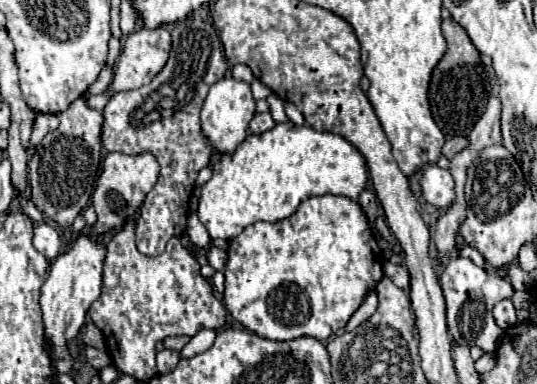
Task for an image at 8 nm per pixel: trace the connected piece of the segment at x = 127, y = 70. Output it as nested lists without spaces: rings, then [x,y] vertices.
[[[142,28],[142,30],[132,32],[128,36],[128,40],[124,42],[124,46],[122,46],[122,54],[118,58],[118,66],[114,68],[112,84],[102,94],[90,96],[88,98],[88,106],[94,108],[94,110],[102,110],[114,94],[118,94],[122,90],[132,90],[132,88],[140,88],[140,86],[148,84],[164,68],[164,64],[168,60],[168,54],[170,54],[170,32],[168,32],[168,28],[158,28],[158,30],[150,30],[150,32]]]

